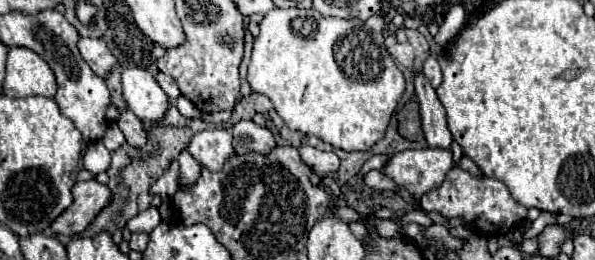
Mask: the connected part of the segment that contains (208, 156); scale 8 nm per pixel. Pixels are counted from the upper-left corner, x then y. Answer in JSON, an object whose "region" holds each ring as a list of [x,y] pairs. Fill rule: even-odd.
{"region":[[[204,129],[194,133],[188,143],[188,153],[206,169],[218,171],[234,153],[232,133],[228,129]]]}

